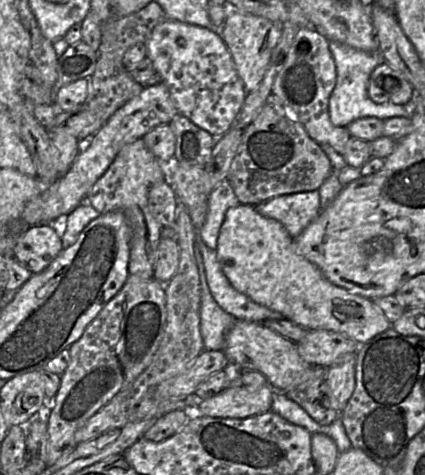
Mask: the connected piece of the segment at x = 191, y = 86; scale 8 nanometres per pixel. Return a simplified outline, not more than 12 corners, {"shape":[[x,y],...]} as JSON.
{"shape":[[167,17],[144,44],[179,113],[215,138],[248,92],[221,36]]}

